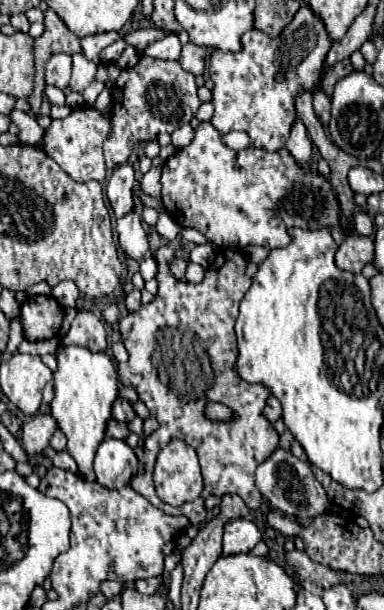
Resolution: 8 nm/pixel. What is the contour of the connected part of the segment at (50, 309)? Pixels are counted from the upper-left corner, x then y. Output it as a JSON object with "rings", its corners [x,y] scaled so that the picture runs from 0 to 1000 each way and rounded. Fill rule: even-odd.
{"rings":[[[83,485],[52,502],[63,554],[78,561],[146,554],[156,548],[161,521],[167,508],[135,485]]]}

